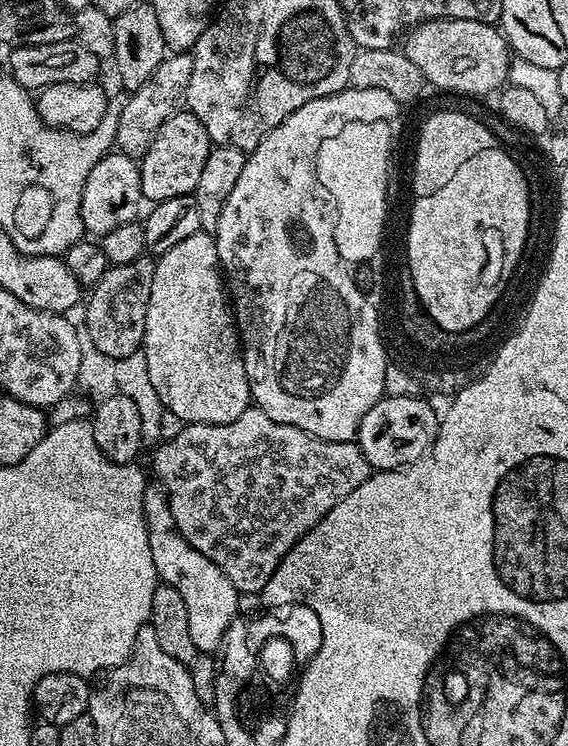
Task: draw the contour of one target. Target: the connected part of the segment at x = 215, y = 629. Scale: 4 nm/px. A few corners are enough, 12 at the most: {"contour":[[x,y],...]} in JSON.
{"contour":[[167,499],[144,501],[157,577],[190,614],[197,653],[237,619],[234,582],[178,530]]}

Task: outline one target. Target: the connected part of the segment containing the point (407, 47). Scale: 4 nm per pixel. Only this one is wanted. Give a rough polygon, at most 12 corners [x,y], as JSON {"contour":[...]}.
{"contour":[[427,20],[402,51],[432,88],[484,96],[514,53],[497,25]]}

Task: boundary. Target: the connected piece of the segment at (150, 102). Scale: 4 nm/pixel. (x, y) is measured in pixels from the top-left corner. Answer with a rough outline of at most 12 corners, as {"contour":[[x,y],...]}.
{"contour":[[164,60],[115,117],[115,147],[139,161],[186,104],[194,62]]}

